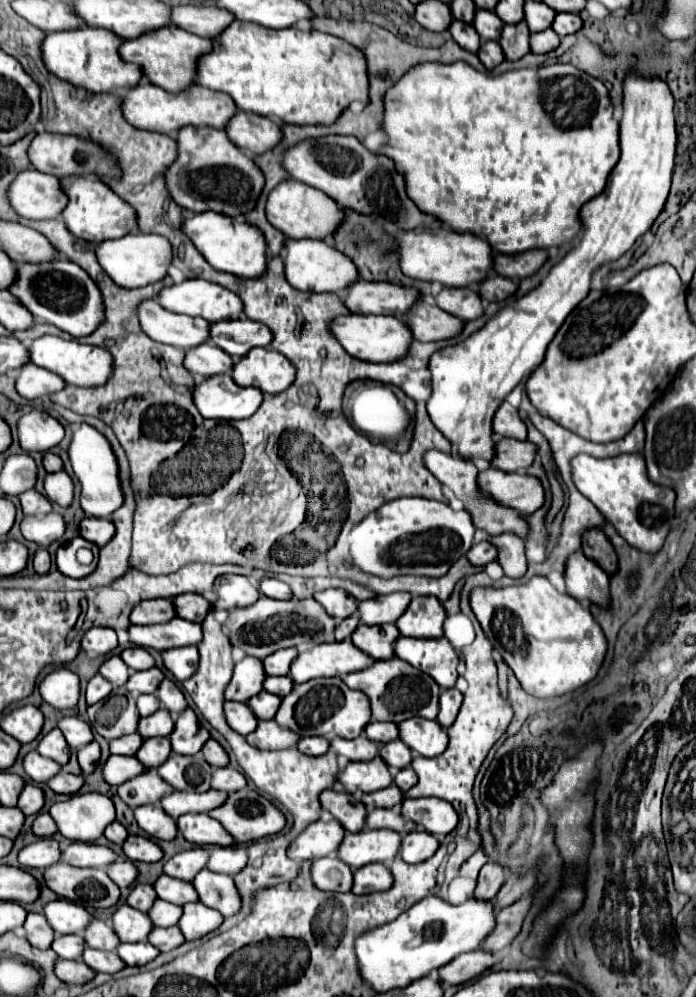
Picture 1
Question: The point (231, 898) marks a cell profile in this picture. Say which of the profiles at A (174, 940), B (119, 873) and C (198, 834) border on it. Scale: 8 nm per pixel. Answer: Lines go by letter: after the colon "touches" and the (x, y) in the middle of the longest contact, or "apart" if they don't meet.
A: apart
B: apart
C: apart

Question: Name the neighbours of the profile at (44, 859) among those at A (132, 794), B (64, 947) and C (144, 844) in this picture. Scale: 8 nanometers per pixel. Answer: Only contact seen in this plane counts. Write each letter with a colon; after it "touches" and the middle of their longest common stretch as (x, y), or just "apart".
A: apart
B: apart
C: apart

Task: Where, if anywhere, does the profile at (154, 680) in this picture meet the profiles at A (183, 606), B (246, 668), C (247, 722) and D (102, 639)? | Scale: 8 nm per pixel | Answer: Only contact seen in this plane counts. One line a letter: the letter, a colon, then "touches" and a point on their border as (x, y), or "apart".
A: apart
B: apart
C: apart
D: apart

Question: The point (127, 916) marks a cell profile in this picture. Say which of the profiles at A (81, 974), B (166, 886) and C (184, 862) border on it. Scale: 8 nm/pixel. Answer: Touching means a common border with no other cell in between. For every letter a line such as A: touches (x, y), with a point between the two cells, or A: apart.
A: apart
B: apart
C: apart

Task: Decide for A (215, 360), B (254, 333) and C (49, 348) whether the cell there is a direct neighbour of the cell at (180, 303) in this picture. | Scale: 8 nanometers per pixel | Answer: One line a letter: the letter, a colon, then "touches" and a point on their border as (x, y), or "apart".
A: apart
B: touches (225, 320)
C: apart

